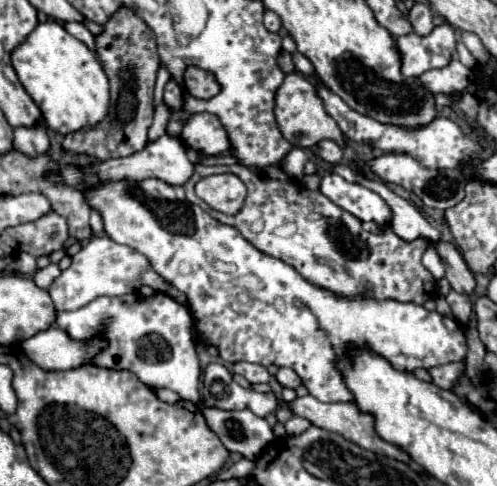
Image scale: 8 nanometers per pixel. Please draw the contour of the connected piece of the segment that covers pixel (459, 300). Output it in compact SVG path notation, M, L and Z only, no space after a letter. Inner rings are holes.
M454 290L446 296L450 308L452 308L452 316L460 322L460 324L468 324L470 312L472 312L472 302L466 294L456 294Z

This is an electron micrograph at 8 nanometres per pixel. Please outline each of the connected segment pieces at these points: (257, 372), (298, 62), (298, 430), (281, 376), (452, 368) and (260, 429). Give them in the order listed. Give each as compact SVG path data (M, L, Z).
M236 362L234 372L242 374L248 382L268 382L270 380L268 370L260 364L252 364L252 362Z
M294 52L294 54L292 54L292 62L294 62L294 68L296 68L300 74L304 74L304 76L314 74L314 66L312 66L312 62L310 62L304 54Z
M292 416L292 418L284 424L288 436L298 436L298 434L302 434L308 426L310 426L310 422L308 422L306 418L300 418L300 416Z
M280 368L278 374L276 374L276 380L282 384L282 386L288 386L288 388L298 388L302 382L300 382L300 376L292 370L292 368Z
M454 362L454 364L444 364L444 366L438 366L438 368L430 368L430 376L432 376L432 382L440 388L446 388L450 390L456 382L458 382L458 376L462 374L464 370L464 362Z
M202 408L210 430L222 440L230 452L256 460L274 440L270 424L250 410L218 410Z

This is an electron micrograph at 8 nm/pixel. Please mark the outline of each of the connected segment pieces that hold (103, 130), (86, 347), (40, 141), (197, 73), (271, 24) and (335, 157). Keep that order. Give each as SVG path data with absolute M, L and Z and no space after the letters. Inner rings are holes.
M120 8L104 24L104 32L96 36L96 48L98 48L98 58L110 80L110 94L112 94L110 110L108 116L92 130L66 134L62 150L70 154L86 154L98 160L130 156L134 152L140 152L148 144L148 128L154 118L152 92L154 92L156 72L160 66L154 32L150 32L150 28L130 8Z
M50 326L44 332L38 332L36 336L24 340L20 346L38 364L46 370L66 370L66 368L78 368L84 362L90 362L90 356L98 352L106 344L102 338L90 340L90 344L82 344L80 340L70 340L66 332L62 332L56 326Z
M38 124L34 128L16 128L14 130L14 148L30 158L46 154L50 148L46 128L42 124Z
M194 66L186 68L184 80L186 80L188 92L196 98L212 98L220 92L214 76L202 68L194 68Z
M266 10L264 12L264 26L270 30L270 32L278 32L282 28L282 22L280 22L280 16L272 10Z
M334 140L318 142L318 154L322 160L326 160L330 164L338 164L342 160L342 148Z

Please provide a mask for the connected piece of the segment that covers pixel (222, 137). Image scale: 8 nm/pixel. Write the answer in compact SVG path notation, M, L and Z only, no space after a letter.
M208 112L192 114L190 120L182 128L180 140L184 140L188 148L194 148L208 156L218 156L230 150L228 134L222 128L218 116L208 114Z

